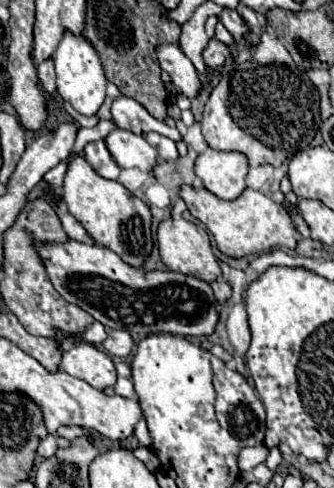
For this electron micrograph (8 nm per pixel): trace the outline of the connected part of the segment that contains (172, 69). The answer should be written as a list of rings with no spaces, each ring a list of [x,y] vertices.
[[[157,44],[157,60],[161,70],[171,74],[173,84],[185,94],[187,98],[195,98],[201,82],[195,72],[193,62],[185,56],[179,44]]]

